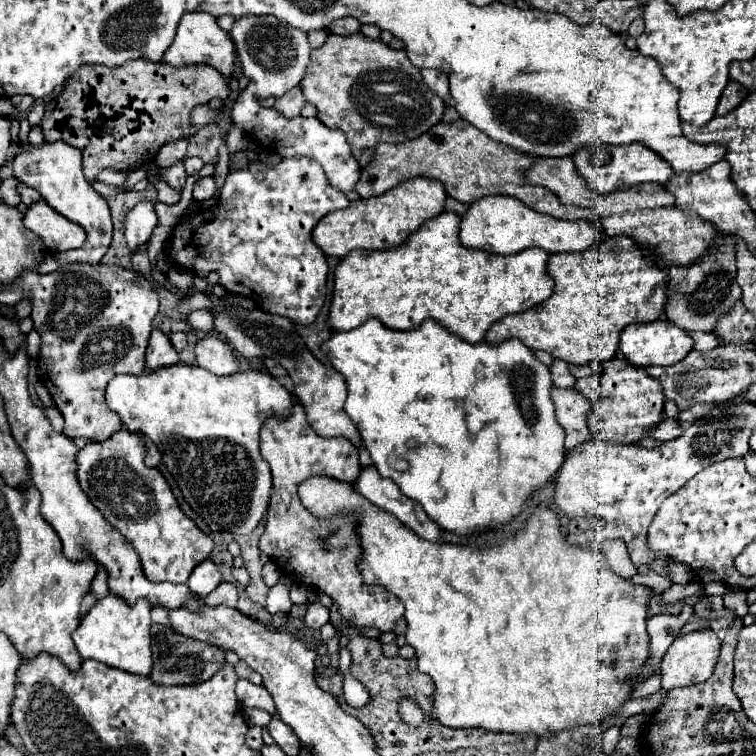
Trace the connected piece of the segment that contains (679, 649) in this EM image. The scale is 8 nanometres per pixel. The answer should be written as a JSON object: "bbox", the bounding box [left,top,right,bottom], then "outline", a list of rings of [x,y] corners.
{"bbox":[660,629,720,691],"outline":[[[700,629],[700,631],[692,631],[686,633],[682,637],[676,637],[676,641],[668,647],[662,667],[660,667],[660,675],[662,675],[662,689],[670,691],[676,687],[686,687],[686,685],[694,685],[694,683],[704,683],[718,661],[720,655],[720,639],[712,629]]]}

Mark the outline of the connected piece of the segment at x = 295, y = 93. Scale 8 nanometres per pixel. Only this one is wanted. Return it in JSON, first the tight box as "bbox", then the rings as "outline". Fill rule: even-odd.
{"bbox":[274,85,306,117],"outline":[[[300,85],[294,87],[292,91],[288,91],[284,97],[276,99],[276,103],[274,103],[274,107],[280,109],[286,117],[296,117],[296,115],[300,115],[300,111],[302,111],[304,105],[306,105],[306,97],[304,97]]]}

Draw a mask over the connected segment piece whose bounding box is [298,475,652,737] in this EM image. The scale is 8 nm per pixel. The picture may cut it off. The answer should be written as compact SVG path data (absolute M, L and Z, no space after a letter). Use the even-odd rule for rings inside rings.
M314 475L308 477L300 489L300 501L304 507L318 519L318 521L330 521L336 517L356 517L356 535L360 537L360 547L364 549L358 567L362 573L364 583L368 585L382 585L390 593L394 593L398 599L402 599L406 613L404 619L408 623L406 641L416 649L418 669L422 673L428 673L432 681L436 683L434 693L434 711L432 717L448 727L484 727L488 731L510 731L510 733L532 733L536 737L544 735L546 731L564 731L568 727L584 725L584 723L596 723L600 725L612 711L616 711L630 695L630 687L622 681L630 675L636 675L636 669L640 661L648 657L648 633L646 633L646 619L648 619L648 599L650 599L650 587L634 585L628 579L618 577L606 557L594 549L586 549L582 545L574 545L566 539L562 533L560 517L556 511L552 511L546 505L538 505L536 511L528 517L528 521L514 533L510 533L502 543L496 543L492 547L476 547L470 543L432 543L418 537L410 527L402 525L392 513L386 513L384 509L378 509L370 501L366 501L354 485L346 481L338 481L328 475ZM612 661L616 661L616 669L612 667Z

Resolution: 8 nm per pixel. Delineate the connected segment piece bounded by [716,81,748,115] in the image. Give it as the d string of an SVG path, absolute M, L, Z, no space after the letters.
M730 81L726 85L726 89L722 91L722 97L718 101L718 107L716 107L716 115L724 115L728 111L732 111L744 97L748 95L748 89L736 81Z

